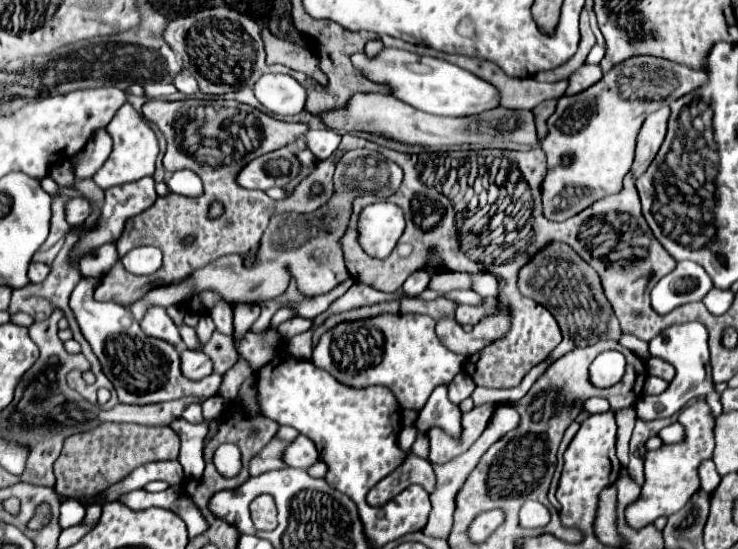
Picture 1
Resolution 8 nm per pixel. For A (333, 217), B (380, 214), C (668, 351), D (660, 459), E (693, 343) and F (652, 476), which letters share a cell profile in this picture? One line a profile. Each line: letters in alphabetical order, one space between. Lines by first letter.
A
B
C E
D F

